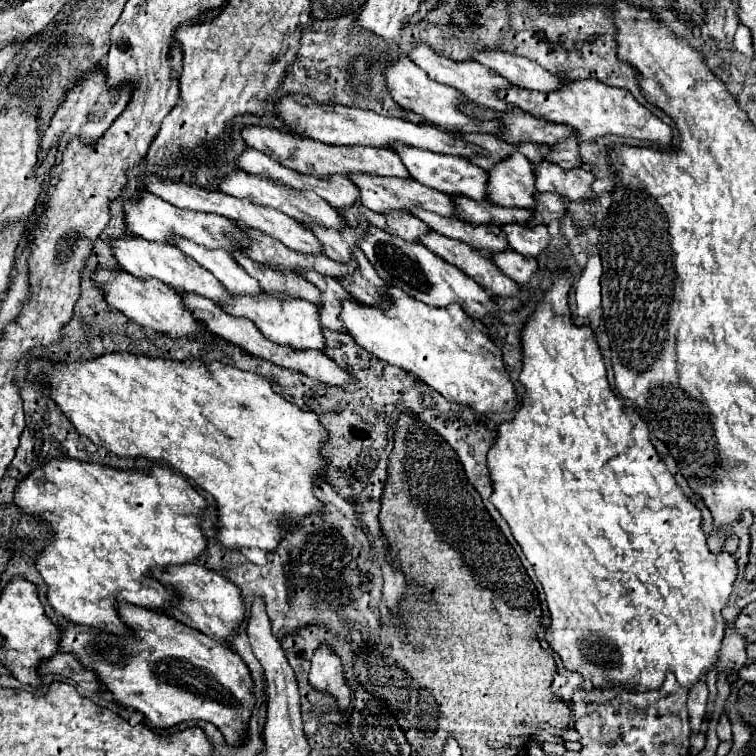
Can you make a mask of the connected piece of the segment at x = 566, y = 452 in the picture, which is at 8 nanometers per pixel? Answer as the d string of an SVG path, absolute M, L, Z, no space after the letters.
M569 270L553 272L553 284L545 292L543 300L537 302L535 312L525 320L521 330L521 354L523 368L519 374L519 382L525 386L523 402L513 420L507 420L497 430L497 440L487 452L487 468L493 484L493 506L501 512L505 522L509 524L517 544L521 546L525 558L533 564L537 580L543 586L545 600L551 614L551 624L545 630L545 640L551 648L561 656L567 670L581 674L597 688L609 688L621 684L623 688L633 690L657 690L665 672L673 672L677 682L685 688L691 688L699 682L701 674L707 674L711 666L719 660L719 648L725 632L725 618L721 616L721 608L727 604L727 598L733 590L733 582L737 578L737 564L727 552L713 554L707 548L705 532L701 530L701 512L693 500L689 500L683 490L677 486L675 478L657 456L655 446L649 440L649 428L643 418L627 408L621 398L617 398L607 382L605 362L601 350L597 346L595 334L589 326L575 326L569 312L569 290L573 284L573 274Z

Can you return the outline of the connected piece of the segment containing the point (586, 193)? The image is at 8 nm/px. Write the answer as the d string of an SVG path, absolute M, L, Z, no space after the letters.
M541 162L541 164L535 164L533 170L535 170L535 188L537 188L537 192L563 194L569 200L585 200L585 198L595 194L591 190L591 184L593 184L595 178L585 168L563 170L557 164Z

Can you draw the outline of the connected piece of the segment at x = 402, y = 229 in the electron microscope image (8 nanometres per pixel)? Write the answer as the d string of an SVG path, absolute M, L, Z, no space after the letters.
M397 212L397 216L385 216L385 220L387 220L387 232L407 242L419 242L419 236L423 232L429 232L429 226L419 218L411 216L409 212Z

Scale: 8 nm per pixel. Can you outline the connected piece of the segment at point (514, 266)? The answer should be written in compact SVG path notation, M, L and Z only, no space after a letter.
M505 250L505 252L495 252L491 256L491 260L499 266L499 270L509 276L511 280L515 280L517 284L525 284L531 274L535 272L537 268L537 262L535 258L527 258L527 256L521 256L519 252L513 252L513 250Z

